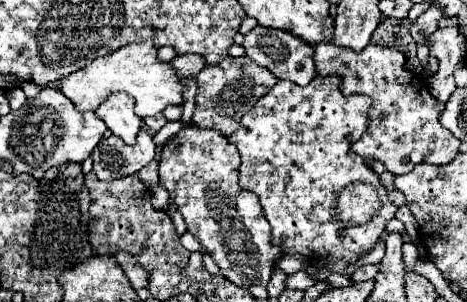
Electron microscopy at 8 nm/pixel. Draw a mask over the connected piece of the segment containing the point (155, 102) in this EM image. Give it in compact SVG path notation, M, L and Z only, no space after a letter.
M152 41L124 45L118 51L94 59L84 69L62 79L62 93L76 105L78 111L94 111L108 95L124 91L136 99L138 117L162 113L168 105L184 105L184 83L166 61L158 61L158 47Z

